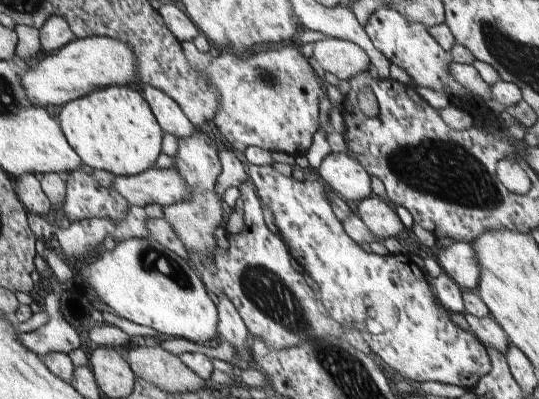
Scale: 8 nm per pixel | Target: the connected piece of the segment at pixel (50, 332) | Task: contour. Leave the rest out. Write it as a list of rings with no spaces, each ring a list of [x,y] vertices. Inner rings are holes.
[[[50,291],[45,297],[43,309],[49,319],[47,322],[31,333],[19,333],[21,341],[29,351],[35,351],[43,358],[47,353],[67,353],[79,348],[79,335],[77,331],[65,321],[60,308],[61,297]]]

